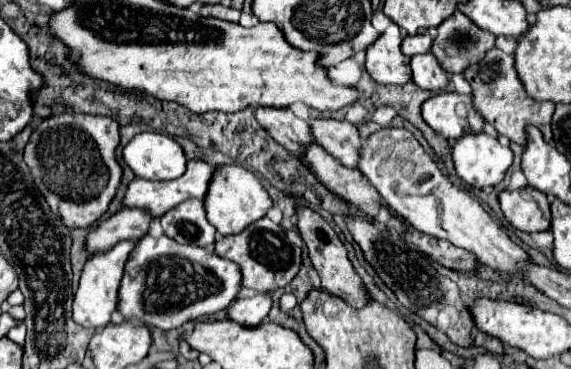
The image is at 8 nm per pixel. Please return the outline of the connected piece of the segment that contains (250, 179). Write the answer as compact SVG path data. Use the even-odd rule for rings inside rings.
M224 164L214 170L214 176L210 180L210 186L204 198L204 210L206 210L208 222L212 222L222 236L238 234L242 228L262 218L268 212L268 208L272 208L272 200L254 172L234 164Z

